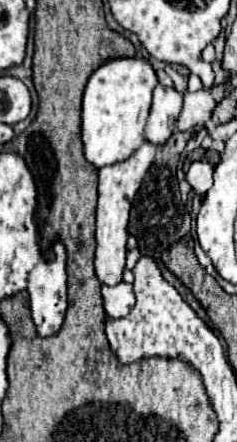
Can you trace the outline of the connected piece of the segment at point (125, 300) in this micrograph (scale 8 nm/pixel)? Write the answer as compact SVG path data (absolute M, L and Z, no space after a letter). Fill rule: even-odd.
M120 281L116 287L102 285L102 299L104 299L106 317L110 317L110 319L126 317L128 311L136 303L136 297L134 297L134 291L132 291L132 283L124 283L124 281Z

